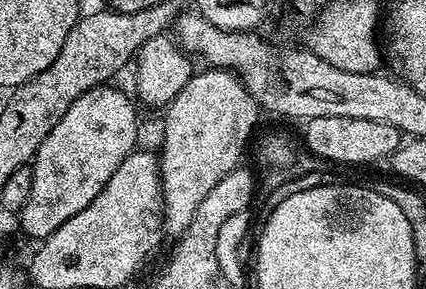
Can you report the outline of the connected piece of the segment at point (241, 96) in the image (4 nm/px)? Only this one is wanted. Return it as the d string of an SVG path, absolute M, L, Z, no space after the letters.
M211 68L197 71L178 90L178 94L168 105L164 116L164 145L158 148L160 161L160 195L164 202L164 232L178 238L190 226L190 218L194 218L194 210L206 199L206 194L226 178L236 168L241 167L244 147L256 128L256 112L258 105L252 95L248 93L239 76L223 69Z

